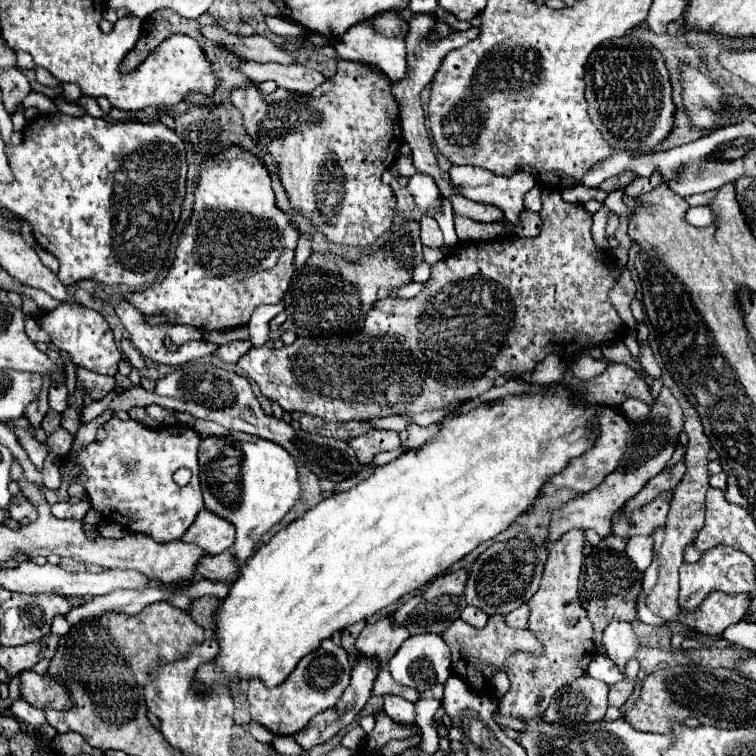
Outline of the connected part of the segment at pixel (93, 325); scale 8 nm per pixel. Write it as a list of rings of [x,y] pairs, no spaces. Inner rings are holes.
[[[59,305],[53,311],[43,311],[39,315],[39,327],[49,333],[51,343],[65,353],[71,355],[71,361],[77,367],[85,367],[89,371],[101,373],[101,375],[115,375],[117,373],[117,363],[121,361],[121,351],[115,345],[113,331],[109,323],[93,309],[81,307],[81,305]]]

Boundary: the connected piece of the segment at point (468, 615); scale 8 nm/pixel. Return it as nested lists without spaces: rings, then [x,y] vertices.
[[[469,605],[469,607],[461,613],[461,619],[463,619],[465,623],[469,623],[471,627],[485,627],[489,617],[487,617],[483,611],[479,611],[479,609],[475,609],[475,607]]]

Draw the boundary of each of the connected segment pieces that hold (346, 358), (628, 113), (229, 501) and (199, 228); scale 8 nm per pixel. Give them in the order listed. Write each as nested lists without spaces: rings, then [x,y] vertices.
[[[543,191],[541,195],[543,201],[543,209],[541,209],[541,233],[535,239],[523,239],[523,237],[515,237],[515,235],[507,235],[501,239],[493,239],[493,241],[469,241],[469,243],[461,243],[457,247],[453,247],[451,251],[445,253],[445,259],[441,259],[439,263],[431,265],[431,277],[427,279],[425,287],[421,289],[419,295],[415,295],[413,299],[399,299],[399,297],[387,297],[383,301],[377,301],[375,307],[367,313],[365,323],[359,331],[349,333],[349,335],[335,335],[335,339],[315,339],[315,337],[299,337],[293,345],[283,345],[281,349],[277,347],[251,347],[239,361],[237,365],[241,367],[241,371],[253,379],[261,391],[265,393],[265,397],[269,397],[271,401],[277,401],[285,411],[293,413],[307,413],[307,415],[315,415],[327,421],[367,421],[371,417],[387,417],[387,415],[415,415],[427,409],[441,409],[447,407],[451,401],[469,401],[475,397],[481,397],[485,391],[489,391],[495,383],[497,377],[505,375],[505,373],[513,373],[515,379],[521,379],[523,373],[533,371],[533,367],[545,359],[547,355],[557,355],[557,357],[567,357],[571,353],[581,351],[587,345],[603,345],[615,337],[623,335],[623,321],[617,315],[615,307],[611,305],[607,293],[611,291],[611,287],[615,285],[615,263],[607,257],[607,253],[599,251],[591,239],[591,225],[593,219],[591,215],[583,209],[583,205],[575,205],[575,203],[567,203],[563,201],[563,197],[557,191]]]
[[[629,35],[611,39],[595,47],[595,51],[589,55],[589,61],[585,65],[585,99],[589,105],[589,117],[595,123],[595,127],[601,131],[603,139],[607,139],[607,145],[615,151],[629,151],[633,155],[653,153],[673,131],[675,127],[675,103],[673,103],[673,87],[671,77],[665,67],[663,55],[649,43],[641,39],[633,39]]]
[[[233,431],[225,437],[203,437],[201,439],[199,467],[201,467],[199,479],[201,479],[205,507],[235,525],[237,539],[233,545],[233,553],[239,563],[245,563],[253,555],[253,547],[261,539],[261,535],[267,533],[275,523],[279,523],[287,515],[287,511],[295,505],[299,497],[297,465],[291,459],[291,455],[287,455],[287,451],[283,451],[283,447],[279,447],[277,443],[259,439],[255,435]]]
[[[233,145],[233,147],[227,147],[223,153],[211,157],[215,161],[215,165],[199,171],[199,177],[197,177],[197,187],[193,191],[195,199],[193,199],[193,211],[191,211],[191,217],[183,229],[183,233],[179,235],[179,243],[177,243],[177,249],[175,249],[175,261],[173,265],[169,267],[165,279],[161,283],[153,283],[149,285],[145,291],[131,291],[125,295],[125,299],[137,307],[143,315],[165,315],[167,323],[169,325],[193,325],[197,329],[203,329],[203,331],[227,331],[227,329],[235,329],[235,327],[243,327],[247,325],[253,309],[257,305],[263,305],[263,303],[279,303],[285,295],[285,291],[289,289],[289,281],[295,273],[295,247],[297,247],[297,241],[299,241],[299,231],[297,231],[297,225],[291,223],[289,215],[283,213],[279,207],[277,207],[277,201],[275,201],[275,193],[273,193],[273,187],[271,187],[271,173],[267,171],[267,167],[263,165],[263,161],[255,155],[251,155],[247,149],[239,147],[239,145]]]

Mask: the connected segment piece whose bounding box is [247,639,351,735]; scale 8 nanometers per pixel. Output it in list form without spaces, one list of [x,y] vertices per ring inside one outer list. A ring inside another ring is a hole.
[[[325,639],[319,649],[311,651],[297,663],[297,667],[281,685],[265,687],[257,677],[249,681],[247,699],[251,719],[267,727],[273,735],[295,735],[311,721],[313,715],[333,707],[339,701],[349,685],[349,675],[351,665],[347,651],[335,645],[331,639]]]

